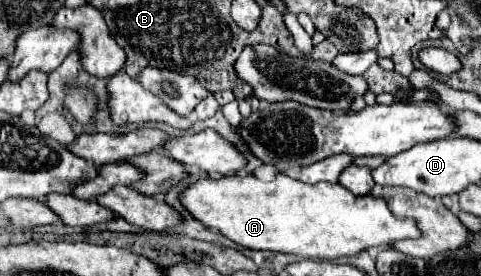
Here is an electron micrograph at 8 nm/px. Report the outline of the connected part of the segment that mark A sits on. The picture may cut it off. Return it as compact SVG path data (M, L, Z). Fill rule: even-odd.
M230 174L218 180L202 178L202 180L192 182L188 188L184 188L178 198L182 206L196 220L200 220L206 228L222 232L228 240L232 240L234 244L242 248L274 250L274 252L296 254L302 258L312 258L312 260L334 260L340 256L354 256L370 246L390 246L396 240L418 238L420 234L414 222L394 218L394 214L388 210L382 198L354 196L350 190L346 190L340 184L326 184L326 182L302 184L300 180L294 180L286 174L278 174L270 182L258 180L252 174L246 174L246 176Z

